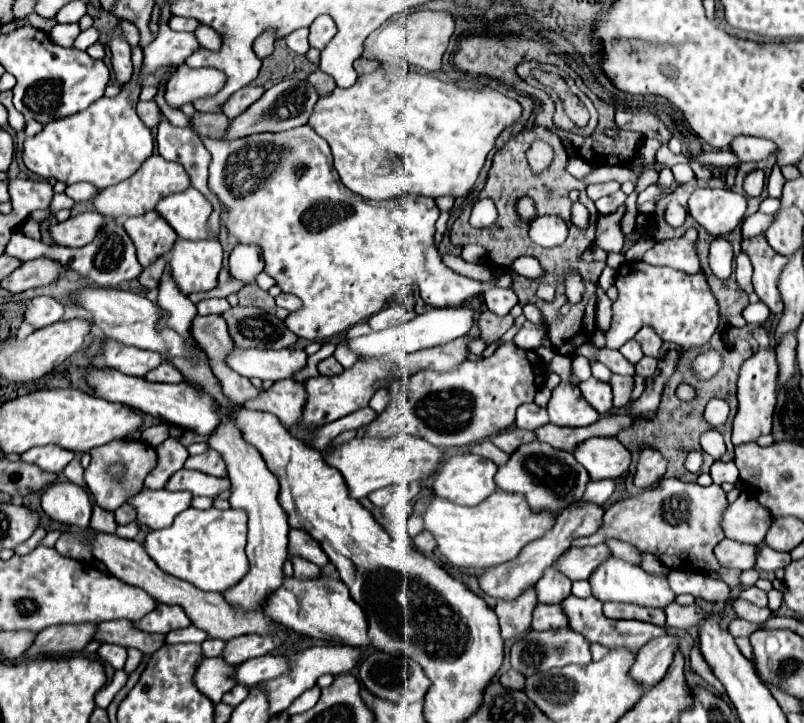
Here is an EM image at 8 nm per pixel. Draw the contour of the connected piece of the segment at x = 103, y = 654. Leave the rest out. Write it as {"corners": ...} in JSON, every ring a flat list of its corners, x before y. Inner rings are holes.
{"corners":[[102,644,96,652,104,662,112,664,116,670,124,668,126,662,126,648,124,646,116,646,116,644]]}

